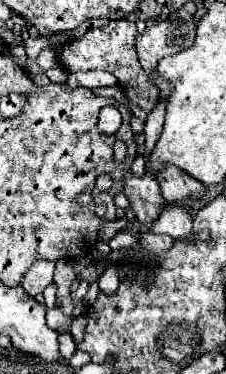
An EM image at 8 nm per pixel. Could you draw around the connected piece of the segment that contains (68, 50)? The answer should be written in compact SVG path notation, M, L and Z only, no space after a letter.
M111 20L105 28L89 30L81 40L65 40L63 46L57 48L57 58L59 58L59 64L63 64L65 70L71 70L71 72L107 70L107 72L115 74L125 96L129 100L137 102L143 110L151 112L153 106L159 102L159 90L143 74L143 68L139 64L137 50L135 50L135 38L137 38L135 22Z

